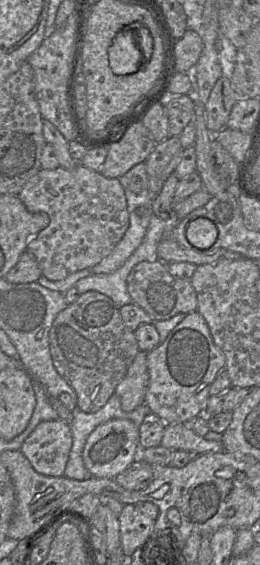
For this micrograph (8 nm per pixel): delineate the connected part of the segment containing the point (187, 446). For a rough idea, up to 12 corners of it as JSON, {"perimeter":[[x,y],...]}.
{"perimeter":[[190,423],[167,424],[160,445],[199,454],[224,450]]}

